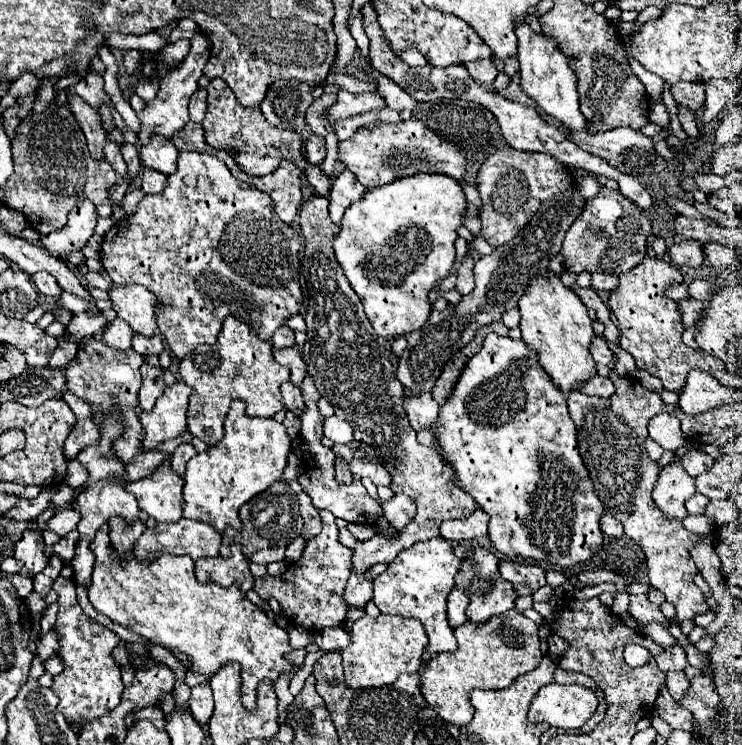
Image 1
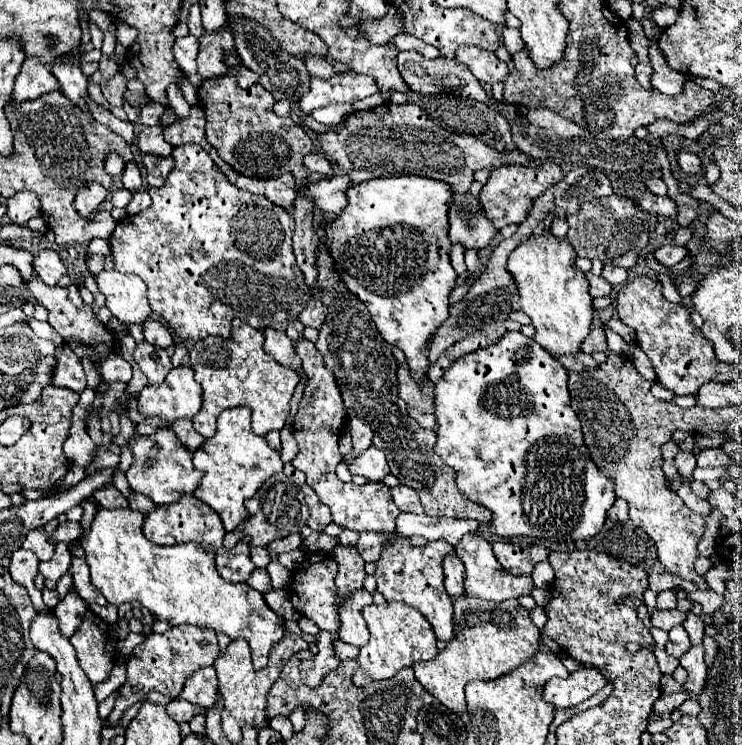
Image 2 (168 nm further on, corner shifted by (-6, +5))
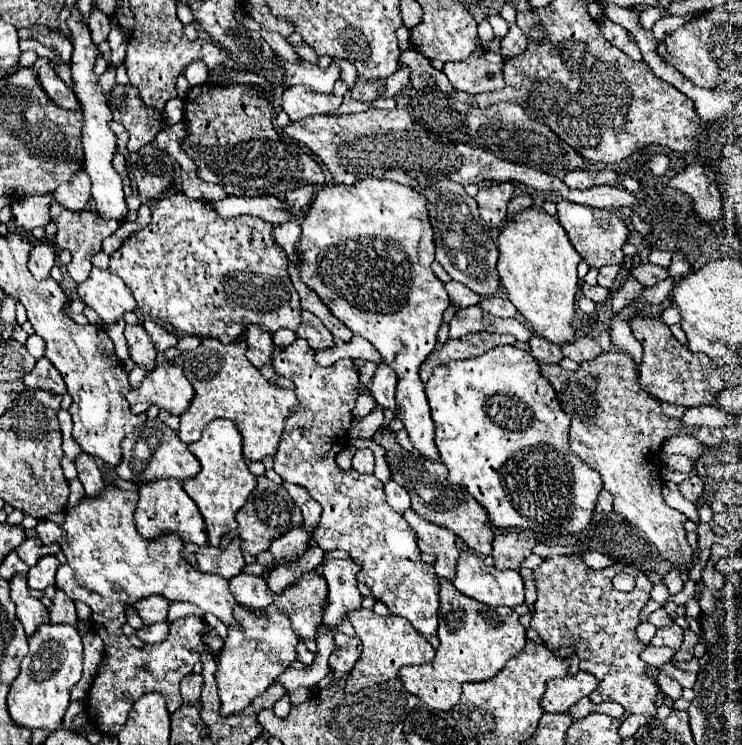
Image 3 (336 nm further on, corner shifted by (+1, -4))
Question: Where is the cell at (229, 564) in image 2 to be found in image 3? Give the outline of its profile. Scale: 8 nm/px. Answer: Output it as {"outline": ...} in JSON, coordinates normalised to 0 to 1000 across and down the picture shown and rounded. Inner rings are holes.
{"outline":[[[318,719],[303,737],[294,734],[267,734],[259,729],[248,730],[247,745],[267,766],[299,772],[310,779],[315,772],[326,769],[329,750],[326,750],[325,723]]]}

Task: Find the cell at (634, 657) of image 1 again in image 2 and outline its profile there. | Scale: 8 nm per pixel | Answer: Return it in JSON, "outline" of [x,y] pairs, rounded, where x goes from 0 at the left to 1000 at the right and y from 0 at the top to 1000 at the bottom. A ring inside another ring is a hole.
{"outline":[[[910,840],[910,843],[902,848],[902,859],[899,859],[899,864],[896,864],[899,878],[915,883],[920,875],[929,872],[929,867],[931,867],[931,862],[929,862],[929,854],[926,854],[923,843],[920,843],[920,840]]]}

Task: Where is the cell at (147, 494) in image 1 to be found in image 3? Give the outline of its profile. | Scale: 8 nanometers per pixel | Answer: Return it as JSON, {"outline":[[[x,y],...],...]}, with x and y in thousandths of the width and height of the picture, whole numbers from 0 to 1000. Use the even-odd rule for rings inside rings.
{"outline":[[[213,560],[197,565],[191,573],[183,573],[175,584],[170,584],[173,595],[164,597],[164,619],[156,627],[162,643],[181,648],[183,654],[202,648],[208,643],[240,643],[251,646],[270,635],[270,621],[253,605],[253,597],[240,589],[240,584],[224,573]]]}

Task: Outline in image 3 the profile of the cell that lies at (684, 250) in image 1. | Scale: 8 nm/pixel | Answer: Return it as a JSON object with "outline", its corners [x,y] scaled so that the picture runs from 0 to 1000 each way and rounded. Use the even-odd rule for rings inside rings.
{"outline":[[[865,353],[865,356],[860,356],[860,358],[854,358],[852,364],[849,364],[863,380],[868,380],[871,385],[879,385],[879,383],[884,383],[884,380],[889,380],[892,374],[898,374],[900,372],[900,361],[895,361],[895,358],[889,358],[889,356],[879,356],[879,353]]]}

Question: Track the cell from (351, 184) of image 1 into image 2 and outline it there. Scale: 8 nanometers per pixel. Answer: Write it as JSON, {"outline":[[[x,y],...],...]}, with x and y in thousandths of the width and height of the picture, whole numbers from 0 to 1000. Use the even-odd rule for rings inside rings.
{"outline":[[[449,236],[446,242],[430,242],[403,255],[411,255],[411,263],[422,268],[427,282],[435,282],[438,287],[454,287],[465,277],[465,252],[470,250],[470,236]]]}

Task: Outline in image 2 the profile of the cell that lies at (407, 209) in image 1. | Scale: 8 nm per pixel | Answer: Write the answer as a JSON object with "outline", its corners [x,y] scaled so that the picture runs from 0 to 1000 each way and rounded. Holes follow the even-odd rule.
{"outline":[[[567,236],[492,242],[470,250],[468,277],[438,303],[443,341],[460,379],[495,411],[497,424],[516,456],[543,470],[551,502],[562,515],[567,515],[578,494],[578,459],[586,443],[600,432],[600,427],[605,427],[605,395],[616,376],[616,368],[605,352],[608,328],[600,317],[600,301],[605,301],[605,290],[600,285],[605,258],[608,252],[602,247]]]}

